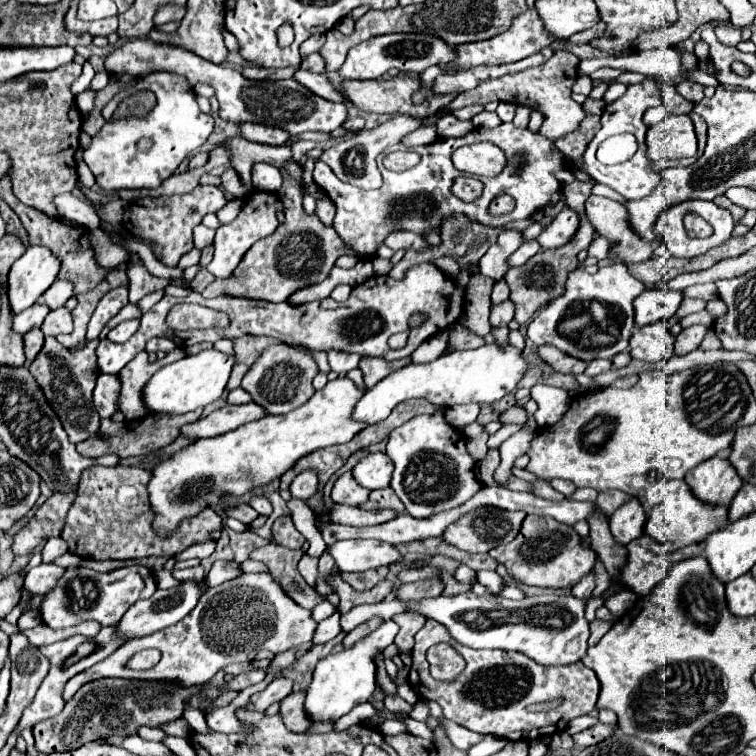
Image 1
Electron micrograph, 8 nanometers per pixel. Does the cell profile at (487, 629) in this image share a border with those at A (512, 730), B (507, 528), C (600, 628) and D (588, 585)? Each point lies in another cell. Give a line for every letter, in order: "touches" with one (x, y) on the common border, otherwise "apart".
A: touches (498, 648)
B: apart
C: touches (589, 634)
D: touches (576, 597)

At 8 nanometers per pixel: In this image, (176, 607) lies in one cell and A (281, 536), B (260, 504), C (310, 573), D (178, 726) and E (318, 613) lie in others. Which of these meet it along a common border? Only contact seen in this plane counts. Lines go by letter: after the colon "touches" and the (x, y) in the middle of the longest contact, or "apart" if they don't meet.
A: apart
B: apart
C: apart
D: apart
E: apart

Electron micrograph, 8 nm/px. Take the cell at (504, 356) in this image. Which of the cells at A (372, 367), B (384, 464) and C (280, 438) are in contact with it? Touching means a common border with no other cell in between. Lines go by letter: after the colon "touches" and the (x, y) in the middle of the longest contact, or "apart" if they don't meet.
A: touches (385, 377)
B: apart
C: touches (354, 408)

